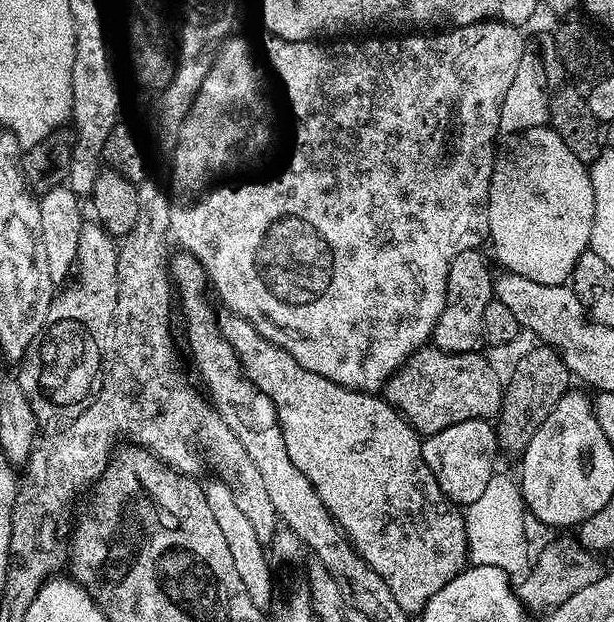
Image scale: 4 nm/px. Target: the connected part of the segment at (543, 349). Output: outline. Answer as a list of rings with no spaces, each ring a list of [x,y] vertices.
[[[537,344],[513,366],[513,375],[507,378],[501,395],[501,409],[495,418],[497,444],[502,451],[510,450],[514,456],[527,448],[531,436],[539,432],[543,420],[555,408],[555,404],[570,389],[571,375],[567,364],[551,346]]]

